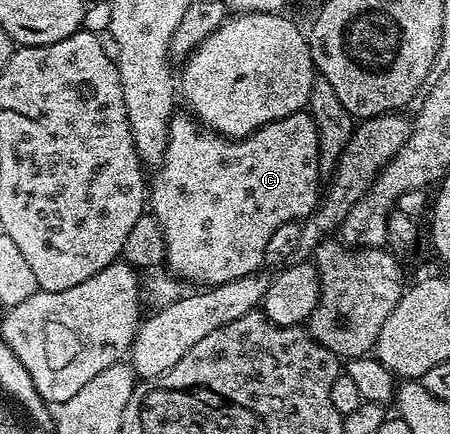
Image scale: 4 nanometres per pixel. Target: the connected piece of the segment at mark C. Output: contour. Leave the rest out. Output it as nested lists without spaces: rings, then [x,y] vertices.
[[[309,112],[289,114],[275,122],[269,122],[248,135],[247,138],[223,138],[222,135],[214,133],[213,130],[200,128],[189,113],[179,113],[170,119],[170,127],[166,136],[166,150],[161,156],[159,169],[148,182],[148,210],[163,232],[163,242],[166,245],[165,265],[170,265],[170,270],[175,274],[175,279],[183,278],[186,282],[199,282],[202,288],[211,288],[224,284],[226,281],[238,280],[240,277],[253,274],[263,265],[265,256],[265,244],[272,237],[272,232],[285,222],[298,222],[309,218],[310,213],[317,208],[320,201],[320,190],[318,194],[318,133],[316,124]]]

